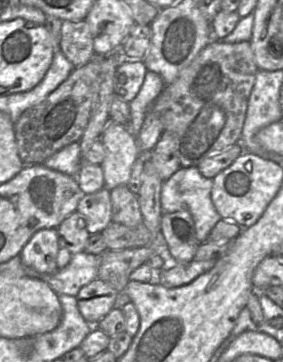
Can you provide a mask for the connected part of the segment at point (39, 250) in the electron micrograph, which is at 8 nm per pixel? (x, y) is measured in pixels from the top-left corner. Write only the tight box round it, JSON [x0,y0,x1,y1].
[19,228,59,274]

